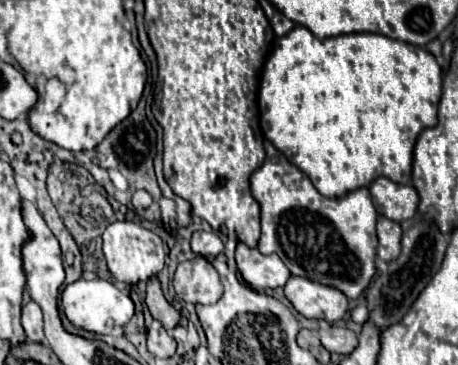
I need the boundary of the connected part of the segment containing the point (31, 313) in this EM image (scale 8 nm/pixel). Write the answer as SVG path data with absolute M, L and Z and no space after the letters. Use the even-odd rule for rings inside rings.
M28 302L22 308L22 326L26 330L26 338L34 342L44 340L44 318L42 318L42 308L36 302Z

